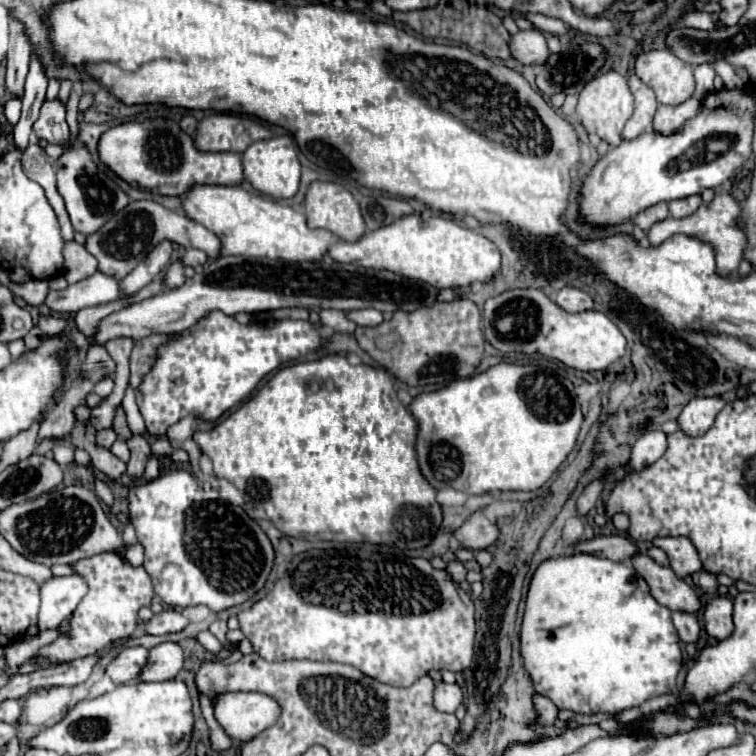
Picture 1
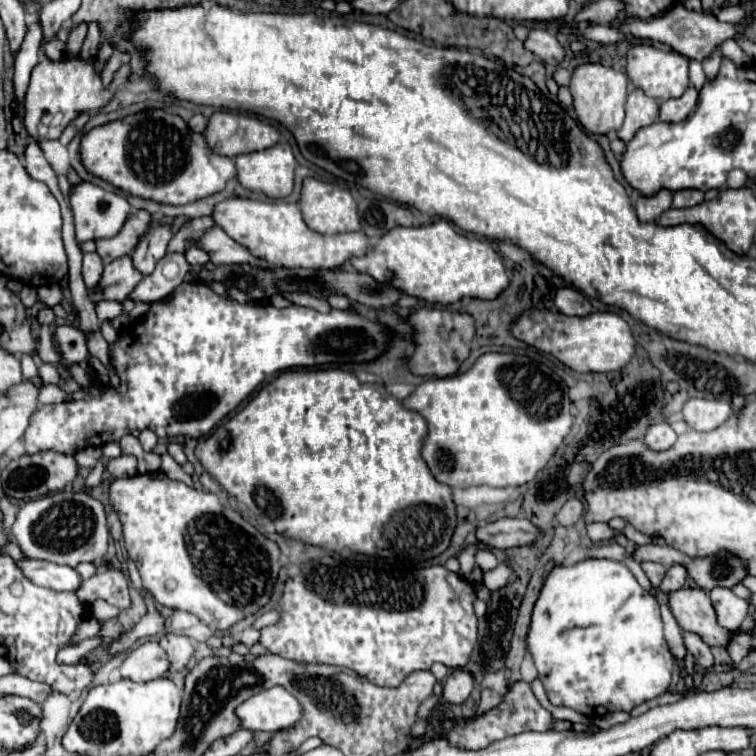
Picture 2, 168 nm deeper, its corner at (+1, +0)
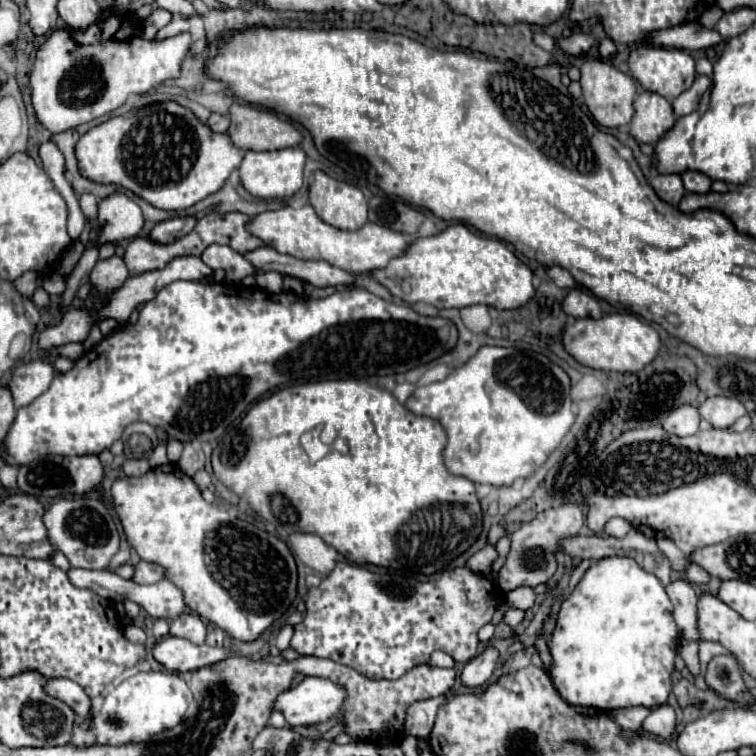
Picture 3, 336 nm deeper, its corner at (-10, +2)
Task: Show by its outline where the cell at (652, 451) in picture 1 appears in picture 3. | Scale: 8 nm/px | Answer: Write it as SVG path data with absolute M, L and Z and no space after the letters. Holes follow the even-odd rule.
M683 404L683 408L675 408L675 412L667 416L663 428L675 436L689 436L699 430L699 420L701 420L699 410L691 404Z

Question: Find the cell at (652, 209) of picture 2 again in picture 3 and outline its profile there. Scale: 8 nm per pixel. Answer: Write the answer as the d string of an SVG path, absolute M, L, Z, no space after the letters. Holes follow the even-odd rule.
M655 174L649 182L657 196L673 206L677 206L679 200L685 196L685 188L679 174Z

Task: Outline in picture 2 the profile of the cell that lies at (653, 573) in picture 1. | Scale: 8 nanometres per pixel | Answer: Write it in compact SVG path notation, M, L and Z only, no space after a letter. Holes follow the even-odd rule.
M702 588L666 592L670 610L682 630L696 632L708 646L726 646L734 632L720 628L708 594Z

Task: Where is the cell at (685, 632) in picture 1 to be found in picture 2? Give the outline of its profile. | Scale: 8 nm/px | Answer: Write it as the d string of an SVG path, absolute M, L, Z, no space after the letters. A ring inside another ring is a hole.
M682 632L682 638L684 638L684 646L688 648L690 654L696 656L698 664L702 668L708 668L714 664L714 658L712 658L712 652L710 652L710 646L694 632Z

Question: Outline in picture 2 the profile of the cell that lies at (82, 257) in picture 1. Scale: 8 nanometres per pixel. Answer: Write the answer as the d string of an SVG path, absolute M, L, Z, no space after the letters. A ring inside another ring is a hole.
M96 252L92 254L84 254L84 262L82 262L82 276L84 276L84 282L88 288L94 288L100 280L100 274L102 274L104 266L102 266L102 260Z

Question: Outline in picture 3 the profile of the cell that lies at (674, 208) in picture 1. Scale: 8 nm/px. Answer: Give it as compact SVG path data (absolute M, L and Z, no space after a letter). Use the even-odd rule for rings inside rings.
M687 170L681 174L683 178L683 184L685 184L685 190L687 192L699 192L699 194L705 194L711 190L711 178L705 176L703 172L695 172L695 170Z

